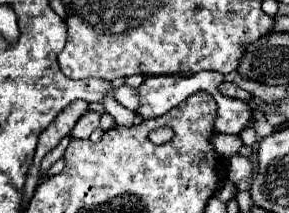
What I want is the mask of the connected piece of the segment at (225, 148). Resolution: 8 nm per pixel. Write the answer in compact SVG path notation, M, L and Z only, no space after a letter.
M215 133L215 137L213 137L213 147L223 157L237 155L241 145L243 143L241 143L239 135L219 135L219 133Z

